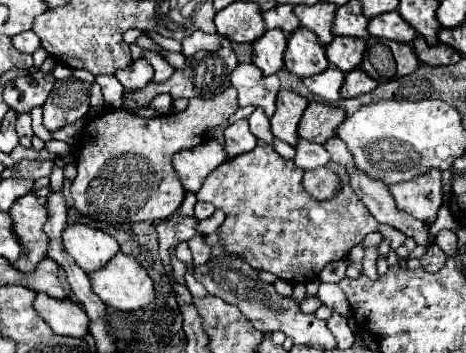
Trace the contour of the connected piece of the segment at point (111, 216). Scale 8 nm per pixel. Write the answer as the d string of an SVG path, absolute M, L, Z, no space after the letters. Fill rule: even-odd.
M228 87L216 97L194 97L186 111L142 119L124 109L104 111L82 133L78 177L72 181L74 207L102 223L168 219L184 199L184 187L172 171L172 155L206 141L206 127L222 125L238 109L238 93Z

